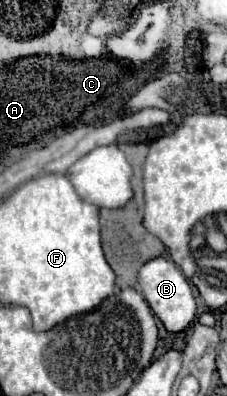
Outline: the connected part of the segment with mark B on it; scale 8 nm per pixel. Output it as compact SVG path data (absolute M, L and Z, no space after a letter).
M159 256L159 258L145 262L139 270L139 286L141 286L141 294L149 302L151 310L165 324L165 328L169 332L181 332L193 322L195 312L197 312L195 298L193 298L193 292L191 292L187 278L183 276L181 268L173 260Z

